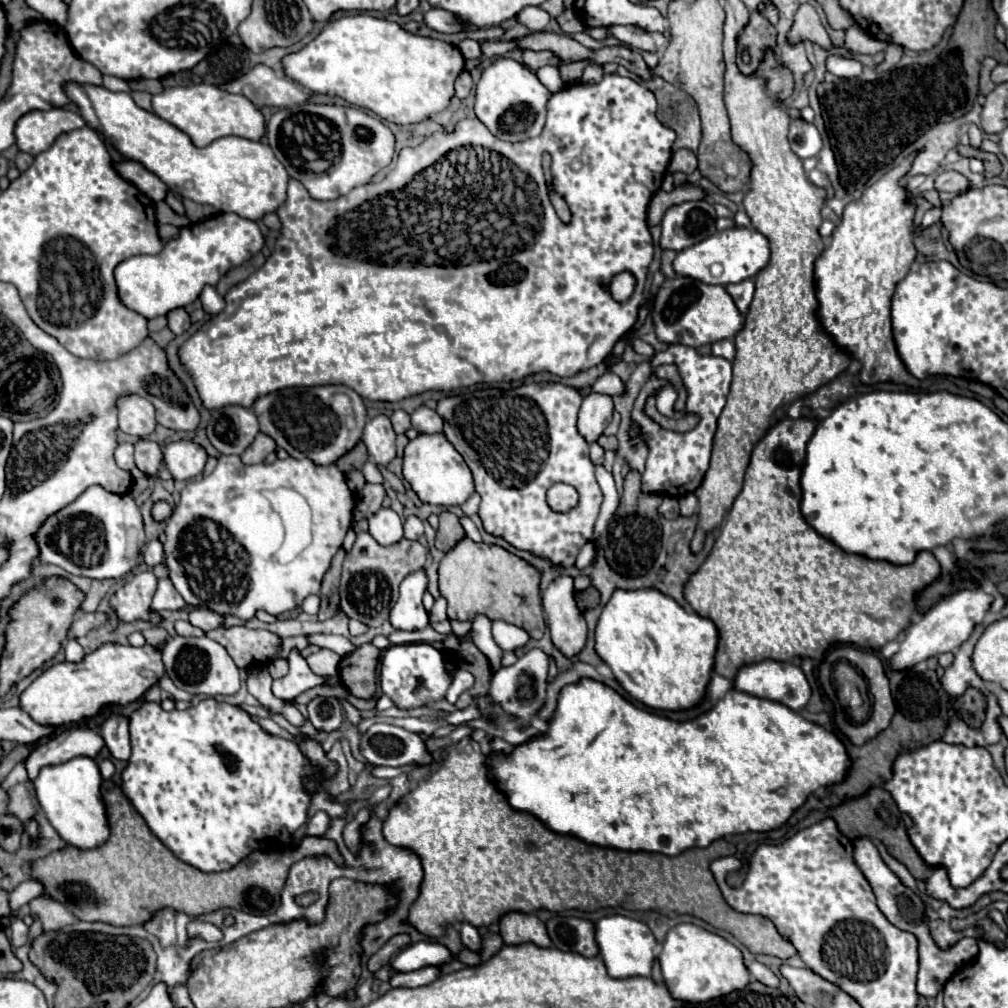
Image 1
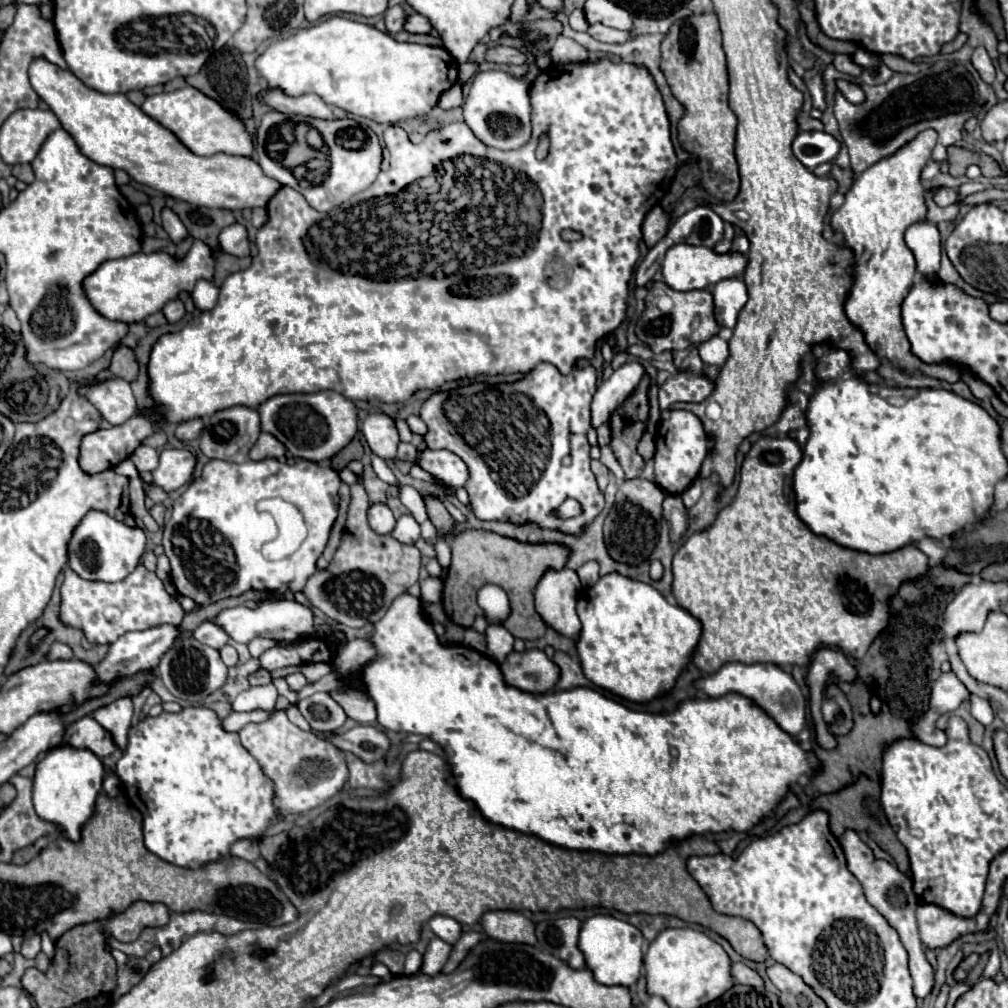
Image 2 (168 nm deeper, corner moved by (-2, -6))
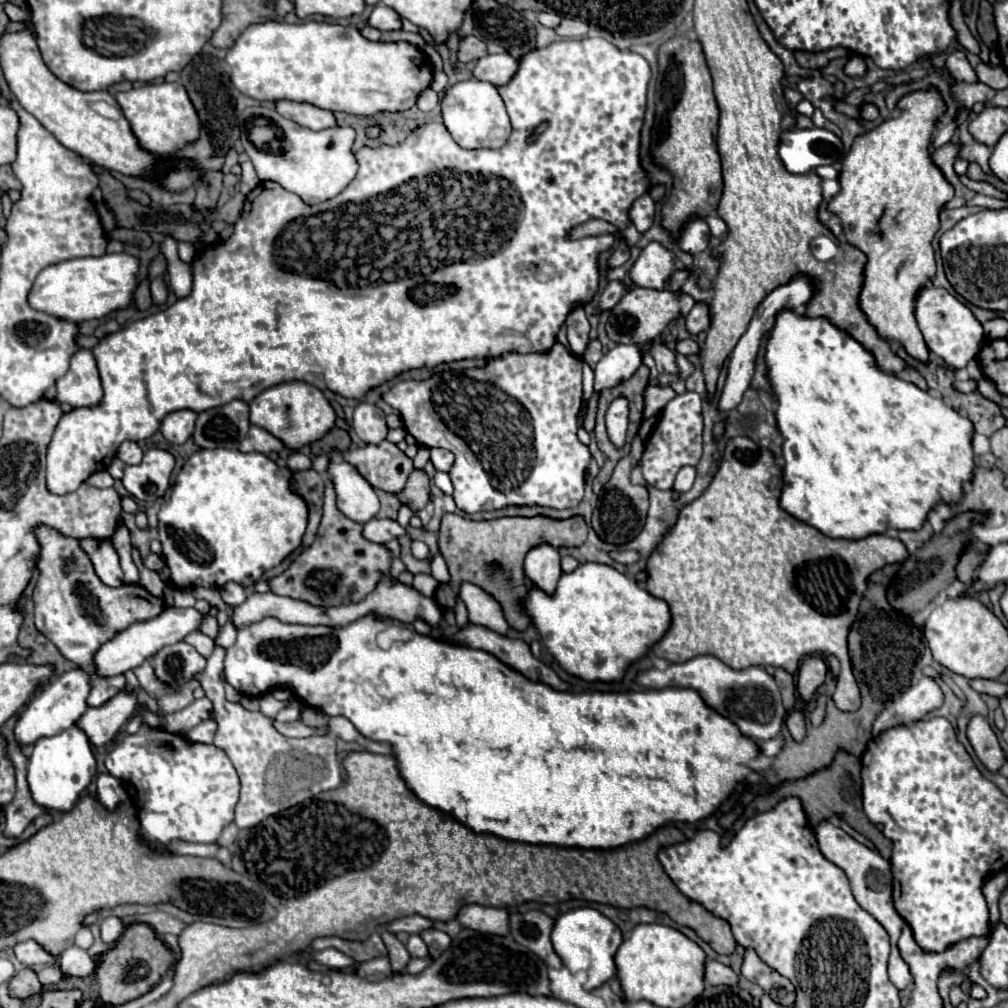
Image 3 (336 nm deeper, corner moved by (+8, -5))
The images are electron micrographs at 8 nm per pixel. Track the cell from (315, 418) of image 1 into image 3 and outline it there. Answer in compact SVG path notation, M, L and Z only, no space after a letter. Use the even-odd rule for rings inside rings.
M292 381L274 385L254 397L254 401L250 401L250 423L278 437L288 449L300 451L304 445L320 441L330 429L336 427L336 413L318 387Z

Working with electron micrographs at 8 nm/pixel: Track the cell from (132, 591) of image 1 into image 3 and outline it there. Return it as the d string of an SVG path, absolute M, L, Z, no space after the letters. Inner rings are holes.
M38 527L36 529L38 539L40 539L40 561L38 561L38 585L36 585L36 593L34 593L34 621L36 621L36 629L46 635L58 649L60 653L68 659L78 663L78 667L86 669L92 675L92 691L88 697L88 705L90 707L98 707L104 705L106 701L110 701L110 697L114 697L114 693L120 693L126 685L126 679L122 675L118 677L96 677L94 675L94 667L92 667L92 655L96 653L96 649L106 643L108 639L114 637L114 633L126 629L128 625L136 623L136 621L146 621L152 619L156 615L160 615L164 611L164 597L154 597L148 591L116 591L114 587L104 585L98 575L92 569L90 559L86 557L86 553L80 549L78 539L72 537L64 537L54 529L48 527Z

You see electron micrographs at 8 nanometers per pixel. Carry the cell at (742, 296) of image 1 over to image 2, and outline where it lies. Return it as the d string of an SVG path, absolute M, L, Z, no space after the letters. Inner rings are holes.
M740 278L720 280L712 288L714 296L714 318L722 328L734 328L738 320L738 312L744 308L748 300L746 286Z

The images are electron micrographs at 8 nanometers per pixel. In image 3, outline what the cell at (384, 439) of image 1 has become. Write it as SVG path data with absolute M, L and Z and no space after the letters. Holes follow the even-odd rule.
M360 403L354 409L352 429L368 445L376 445L376 443L384 441L388 435L388 425L384 421L384 413L380 407L376 407L372 403Z

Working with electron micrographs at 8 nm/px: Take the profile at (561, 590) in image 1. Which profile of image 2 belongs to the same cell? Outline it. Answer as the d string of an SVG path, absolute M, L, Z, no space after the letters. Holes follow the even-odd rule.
M548 568L536 586L536 612L548 626L574 638L580 632L580 620L576 618L576 598L582 584L574 570Z

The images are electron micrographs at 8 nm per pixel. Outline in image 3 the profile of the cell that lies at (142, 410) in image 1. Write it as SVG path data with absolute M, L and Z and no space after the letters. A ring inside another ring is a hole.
M80 349L72 357L70 369L56 381L56 389L56 399L72 407L90 407L102 403L102 381L98 377L92 351Z

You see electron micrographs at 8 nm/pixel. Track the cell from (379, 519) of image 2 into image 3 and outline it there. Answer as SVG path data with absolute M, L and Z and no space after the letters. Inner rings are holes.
M332 459L330 473L338 495L338 509L346 517L364 525L378 515L380 501L372 485L352 465Z

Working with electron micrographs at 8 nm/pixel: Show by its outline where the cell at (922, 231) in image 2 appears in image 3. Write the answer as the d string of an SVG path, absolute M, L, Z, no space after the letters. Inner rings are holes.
M926 285L920 289L916 297L916 321L924 335L924 341L932 353L942 357L954 371L966 369L966 365L976 357L980 351L980 345L984 341L984 331L980 321L972 315L972 311L958 301L954 295L950 295L942 287Z

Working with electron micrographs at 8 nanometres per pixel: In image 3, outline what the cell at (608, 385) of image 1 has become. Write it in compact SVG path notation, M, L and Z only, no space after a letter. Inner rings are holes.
M582 307L574 309L574 311L568 315L566 331L568 331L568 341L570 341L572 351L574 351L576 355L582 355L584 349L586 349L586 343L588 343L588 339L590 339L590 323L588 323Z

